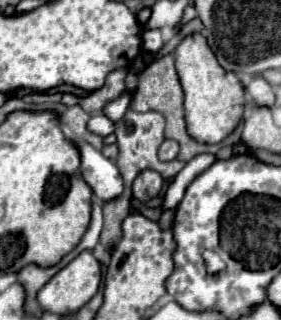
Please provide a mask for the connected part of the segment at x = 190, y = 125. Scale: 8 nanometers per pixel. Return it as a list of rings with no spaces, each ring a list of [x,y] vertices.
[[[193,33],[189,37],[185,37],[177,49],[175,49],[175,67],[179,73],[179,81],[181,87],[185,91],[185,123],[187,123],[187,133],[201,143],[219,143],[223,141],[227,135],[233,133],[233,129],[239,125],[241,117],[243,117],[243,107],[245,107],[245,91],[239,83],[239,79],[233,73],[227,73],[225,69],[221,69],[221,65],[217,63],[213,51],[209,49],[205,37],[201,33]]]

